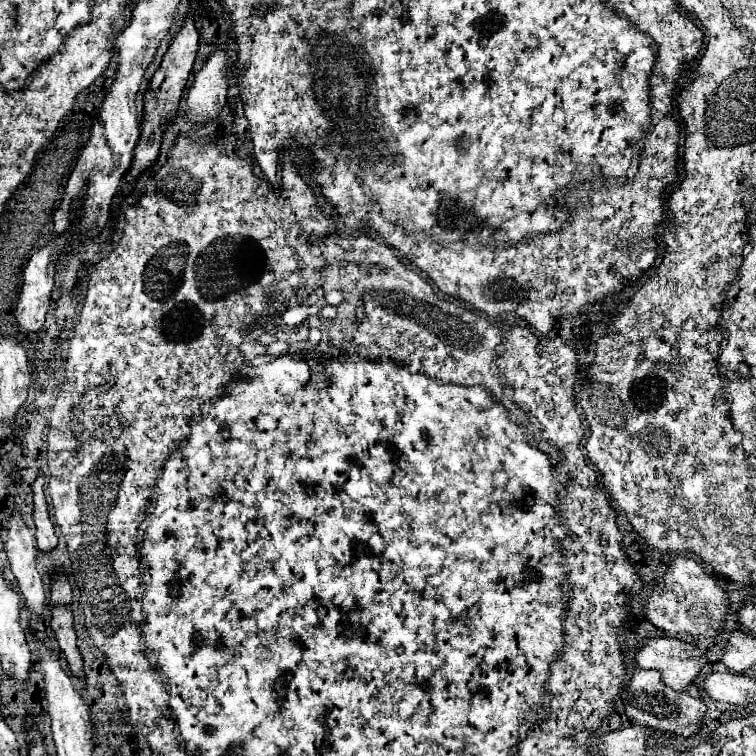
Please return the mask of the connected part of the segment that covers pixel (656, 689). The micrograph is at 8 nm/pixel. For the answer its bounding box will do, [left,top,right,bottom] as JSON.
[622,668,708,738]

